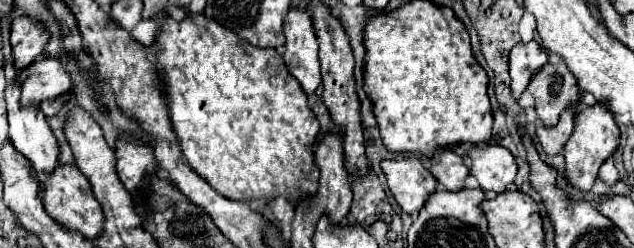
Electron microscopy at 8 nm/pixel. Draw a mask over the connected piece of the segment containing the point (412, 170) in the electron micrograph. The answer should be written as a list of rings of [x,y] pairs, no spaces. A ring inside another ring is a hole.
[[[417,158],[383,160],[381,168],[385,172],[391,194],[407,214],[419,212],[429,196],[437,190],[437,180]]]

